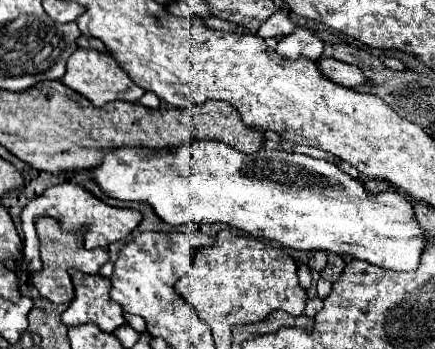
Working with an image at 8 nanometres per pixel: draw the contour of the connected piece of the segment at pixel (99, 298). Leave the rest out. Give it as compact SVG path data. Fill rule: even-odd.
M71 269L69 275L75 285L75 299L61 315L61 321L67 327L95 323L101 331L111 333L125 323L123 309L109 297L109 279L101 275L85 275L79 269Z

